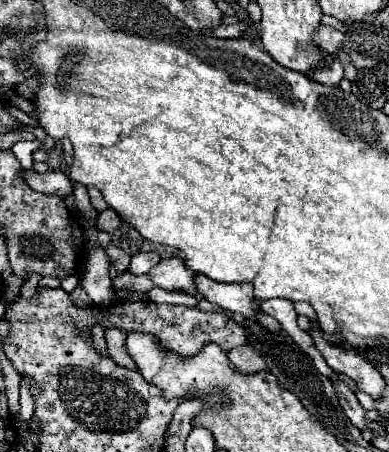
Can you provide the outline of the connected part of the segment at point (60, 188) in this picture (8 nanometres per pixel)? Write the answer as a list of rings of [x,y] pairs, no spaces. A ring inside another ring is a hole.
[[[24,171],[22,177],[34,191],[40,191],[46,195],[58,195],[58,197],[66,199],[74,191],[72,181],[62,171],[46,171],[46,173]]]

